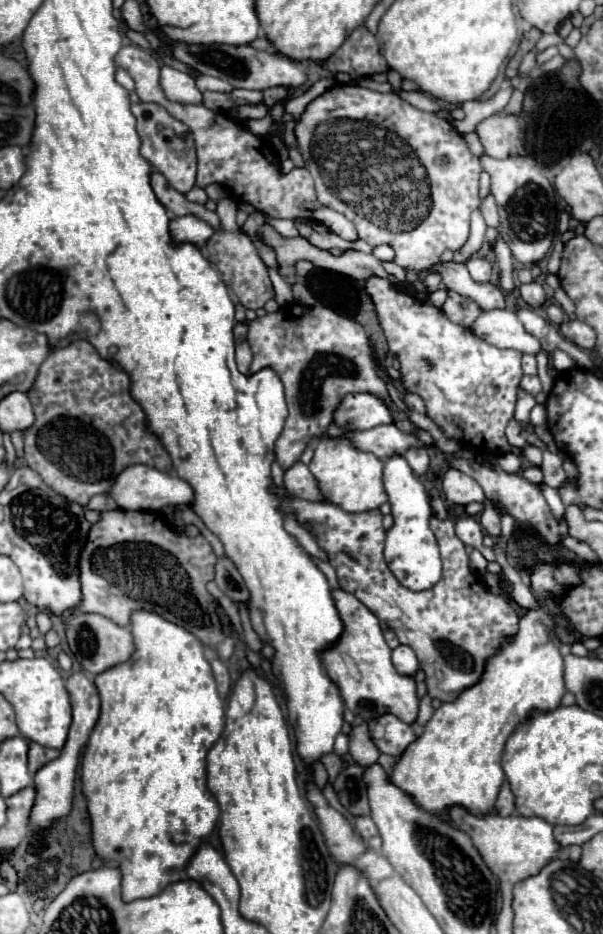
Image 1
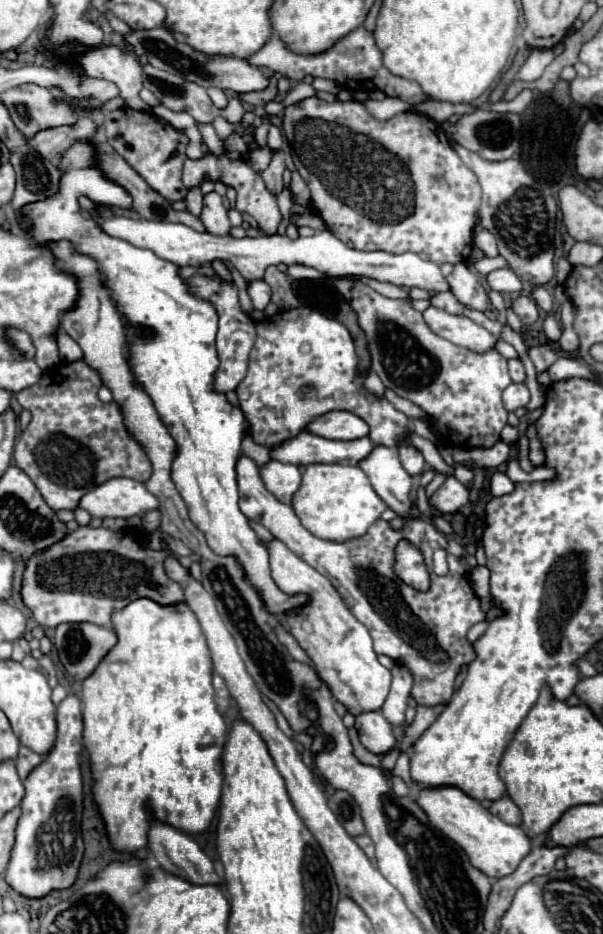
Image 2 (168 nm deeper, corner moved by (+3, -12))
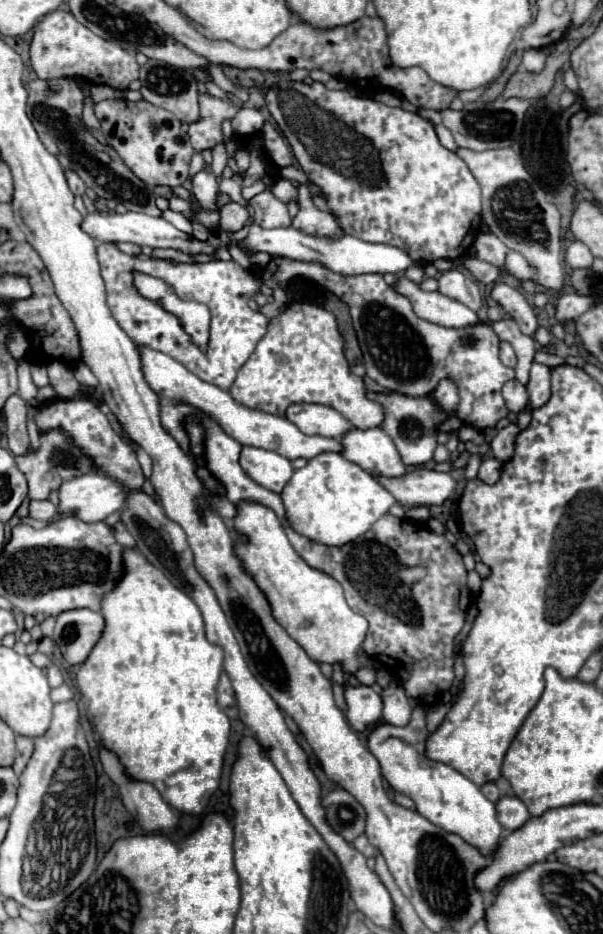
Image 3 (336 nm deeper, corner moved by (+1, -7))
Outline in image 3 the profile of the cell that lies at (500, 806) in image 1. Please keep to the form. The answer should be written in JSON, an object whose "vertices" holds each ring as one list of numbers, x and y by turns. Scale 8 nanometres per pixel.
{"vertices":[[503,796,495,806,497,806,497,818,501,820,501,826,507,832,517,830,531,818,527,806,517,796]]}

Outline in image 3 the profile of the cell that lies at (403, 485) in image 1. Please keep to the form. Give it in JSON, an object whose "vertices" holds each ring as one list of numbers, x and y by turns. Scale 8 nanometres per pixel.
{"vertices":[[355,428,349,436,343,436,343,444,345,452,341,454,375,478,399,478,405,474,405,464,401,462,393,440,381,428]]}

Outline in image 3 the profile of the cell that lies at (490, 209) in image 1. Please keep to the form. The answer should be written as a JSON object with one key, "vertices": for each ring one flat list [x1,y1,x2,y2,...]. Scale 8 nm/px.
{"vertices":[[481,232,477,236,475,250,477,250,479,260,485,260,485,262,491,262,497,266,503,266,505,256,509,252,509,248,505,248,505,244,497,236,493,236,491,232]]}

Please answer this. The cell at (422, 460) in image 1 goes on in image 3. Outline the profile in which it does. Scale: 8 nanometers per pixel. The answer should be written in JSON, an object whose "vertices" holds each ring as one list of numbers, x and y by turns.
{"vertices":[[441,380,437,392,431,398,411,398,411,396,397,396,393,394,373,394,369,392,371,400,377,400,385,408,385,424,381,426,395,442,403,462,407,466,421,466,433,458,433,450,437,446,437,424,443,422,457,406,457,388,451,380]]}

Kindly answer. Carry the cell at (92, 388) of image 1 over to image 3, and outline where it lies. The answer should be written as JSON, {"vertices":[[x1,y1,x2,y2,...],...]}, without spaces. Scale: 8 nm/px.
{"vertices":[[61,428,43,430,39,434,39,442,41,442,39,448,29,446,27,454,15,456,17,466,21,468,21,472,25,474,27,482,29,482,29,498,31,500,49,500,49,494,59,490,63,482,99,470,95,460,89,454,85,454,77,444,73,444,73,440]]}

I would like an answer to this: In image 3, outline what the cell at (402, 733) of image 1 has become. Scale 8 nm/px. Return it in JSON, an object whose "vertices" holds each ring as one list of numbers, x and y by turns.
{"vertices":[[345,686,345,700,347,700,347,708,349,708,347,720,353,726,353,730,363,732,363,730,369,730,381,722,383,700,373,688]]}

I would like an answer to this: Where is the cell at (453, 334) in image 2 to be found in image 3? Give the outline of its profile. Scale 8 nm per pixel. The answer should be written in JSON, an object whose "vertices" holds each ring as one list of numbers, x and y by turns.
{"vertices":[[401,278,395,290,407,296,413,304,415,314,431,324,445,326,445,328,469,328,479,324,479,316,465,304,457,300,449,300,439,292,423,292,419,284,409,282,407,278]]}

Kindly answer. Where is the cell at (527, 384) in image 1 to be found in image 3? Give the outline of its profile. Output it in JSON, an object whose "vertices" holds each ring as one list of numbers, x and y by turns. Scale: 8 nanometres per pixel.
{"vertices":[[509,380,505,386,503,386,503,398,505,398,505,404,511,412,521,412,527,404,527,390,521,382,517,380]]}

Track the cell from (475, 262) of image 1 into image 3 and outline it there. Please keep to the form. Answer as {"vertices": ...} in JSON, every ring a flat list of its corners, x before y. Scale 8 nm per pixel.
{"vertices":[[453,268,449,272,443,272,439,278,439,292,469,306,471,310,479,312,481,308,481,288,479,284,467,276,465,272,461,272,459,268]]}

